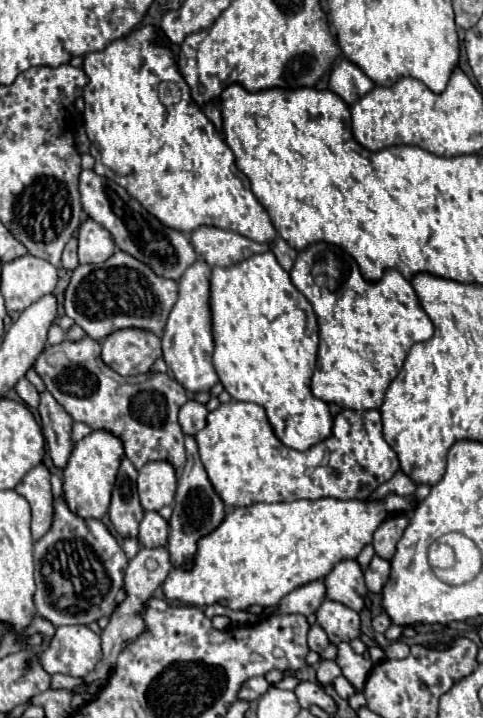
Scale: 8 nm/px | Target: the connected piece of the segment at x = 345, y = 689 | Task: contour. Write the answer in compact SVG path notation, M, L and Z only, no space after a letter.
M339 675L335 681L333 681L333 687L335 687L335 691L339 693L339 697L343 697L343 699L349 699L351 695L355 695L357 691L355 691L355 687L343 677L343 675Z

